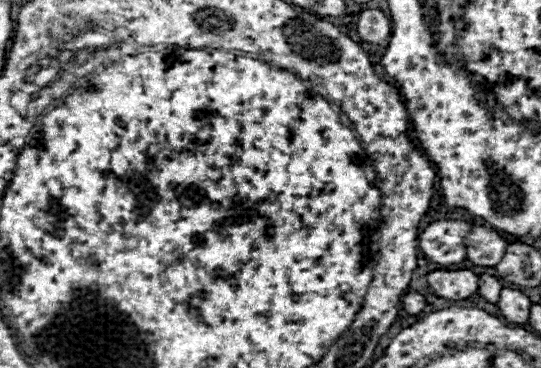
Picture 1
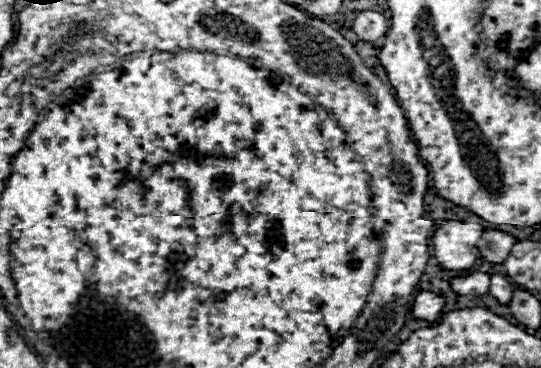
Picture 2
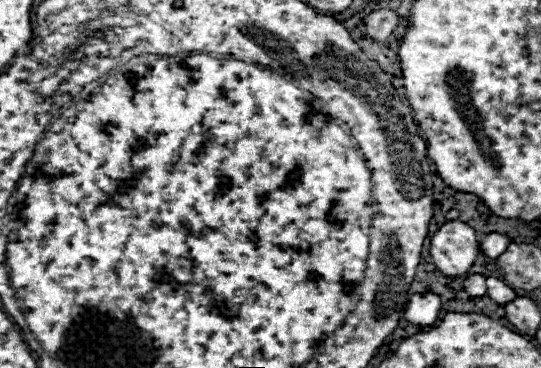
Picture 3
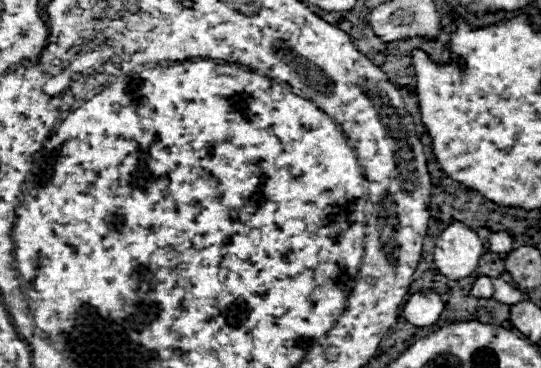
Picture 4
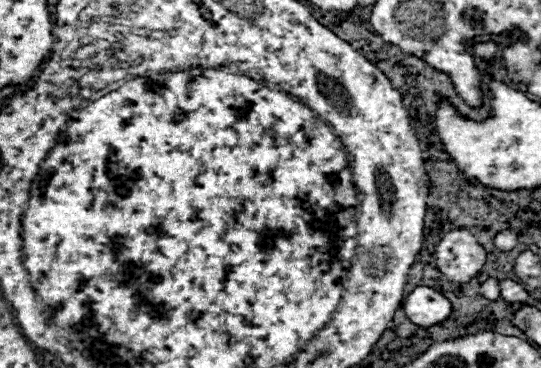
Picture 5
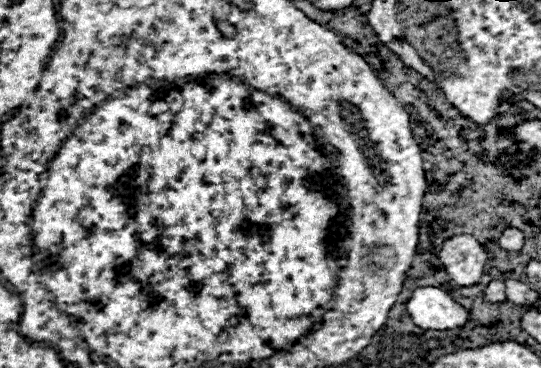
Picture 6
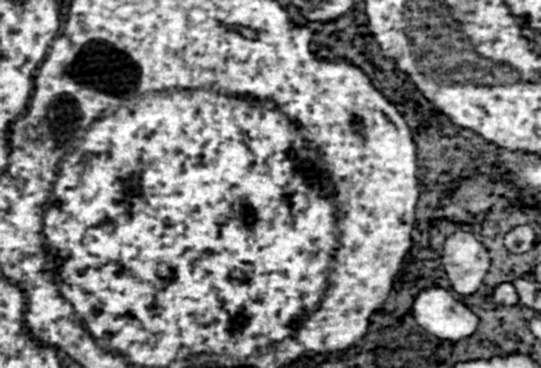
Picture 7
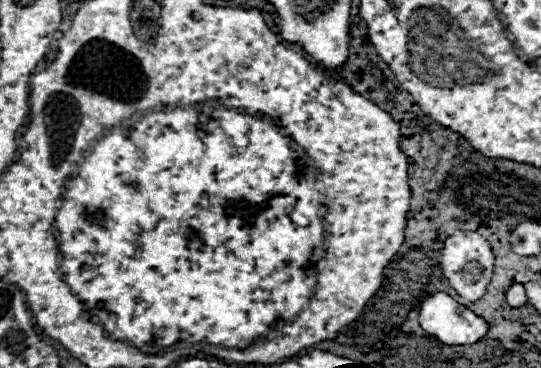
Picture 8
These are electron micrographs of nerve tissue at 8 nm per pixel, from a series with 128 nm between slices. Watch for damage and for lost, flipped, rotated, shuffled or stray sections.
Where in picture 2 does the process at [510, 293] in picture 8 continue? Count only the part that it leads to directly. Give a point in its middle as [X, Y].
[478, 284]

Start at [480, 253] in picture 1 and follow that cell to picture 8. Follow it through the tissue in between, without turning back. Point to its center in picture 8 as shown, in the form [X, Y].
[529, 238]

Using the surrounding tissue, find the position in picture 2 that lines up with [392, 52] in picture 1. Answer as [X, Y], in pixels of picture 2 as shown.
[384, 52]

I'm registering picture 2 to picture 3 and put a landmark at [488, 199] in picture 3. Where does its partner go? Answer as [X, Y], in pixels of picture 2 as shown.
[480, 199]

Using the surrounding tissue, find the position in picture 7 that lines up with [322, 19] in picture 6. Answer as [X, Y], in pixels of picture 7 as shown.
[322, 19]

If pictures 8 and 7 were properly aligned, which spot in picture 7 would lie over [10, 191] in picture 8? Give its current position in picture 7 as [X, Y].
[10, 191]

